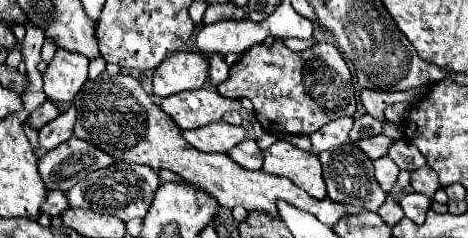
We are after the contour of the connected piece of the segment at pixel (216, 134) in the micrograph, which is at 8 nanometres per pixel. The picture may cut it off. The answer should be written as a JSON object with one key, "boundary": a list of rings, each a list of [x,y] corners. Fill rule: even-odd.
{"boundary":[[[216,120],[214,124],[206,124],[198,130],[186,130],[184,138],[200,152],[228,152],[232,146],[246,138],[246,130],[242,126],[232,126],[224,120]]]}

